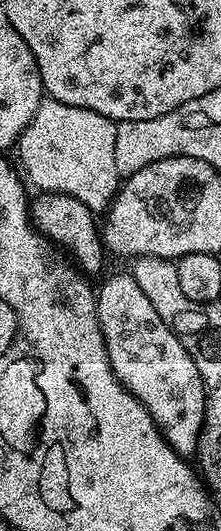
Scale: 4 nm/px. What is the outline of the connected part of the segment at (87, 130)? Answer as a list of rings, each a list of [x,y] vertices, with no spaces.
[[[47,97],[40,104],[40,108],[36,108],[36,116],[32,116],[28,128],[24,128],[24,132],[18,137],[16,153],[18,153],[19,163],[17,162],[17,165],[25,181],[31,187],[35,186],[35,191],[67,194],[80,200],[80,204],[84,204],[89,210],[109,211],[110,204],[114,201],[120,185],[120,176],[116,172],[117,127],[117,122],[100,116],[100,112],[92,112],[88,108],[76,108],[72,104],[64,104],[56,101],[55,98]]]

